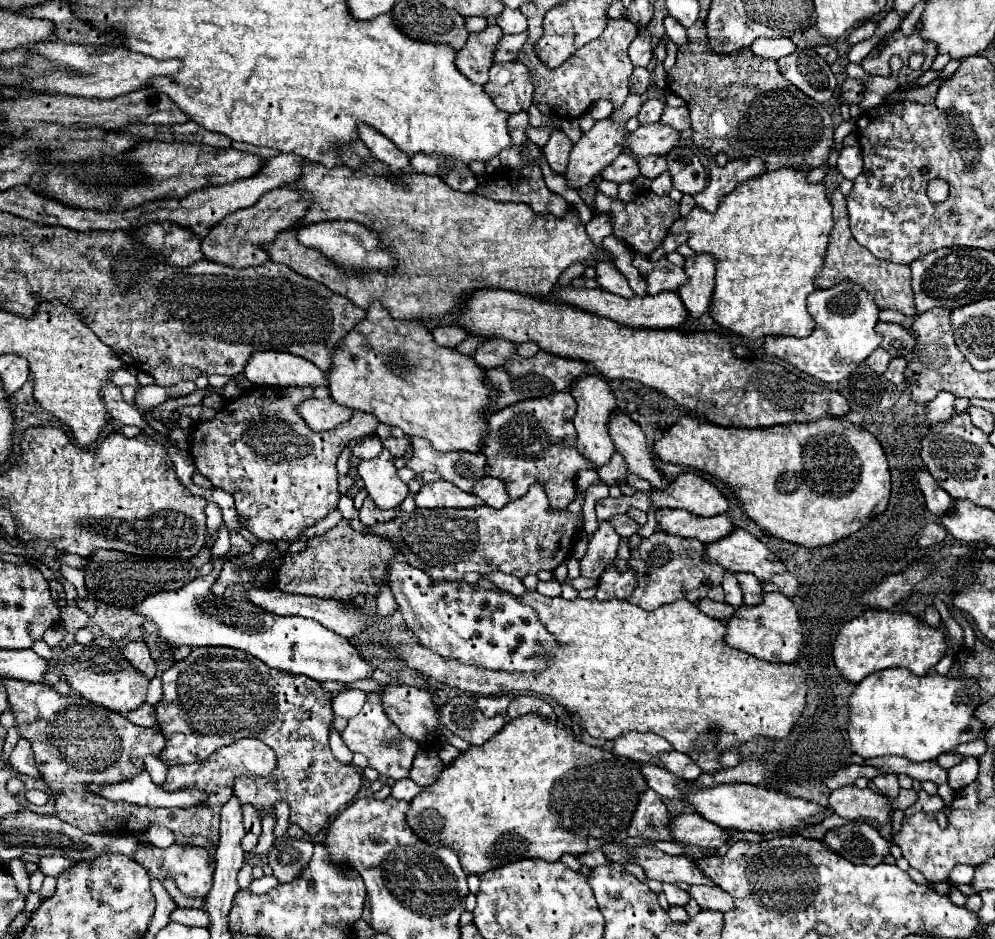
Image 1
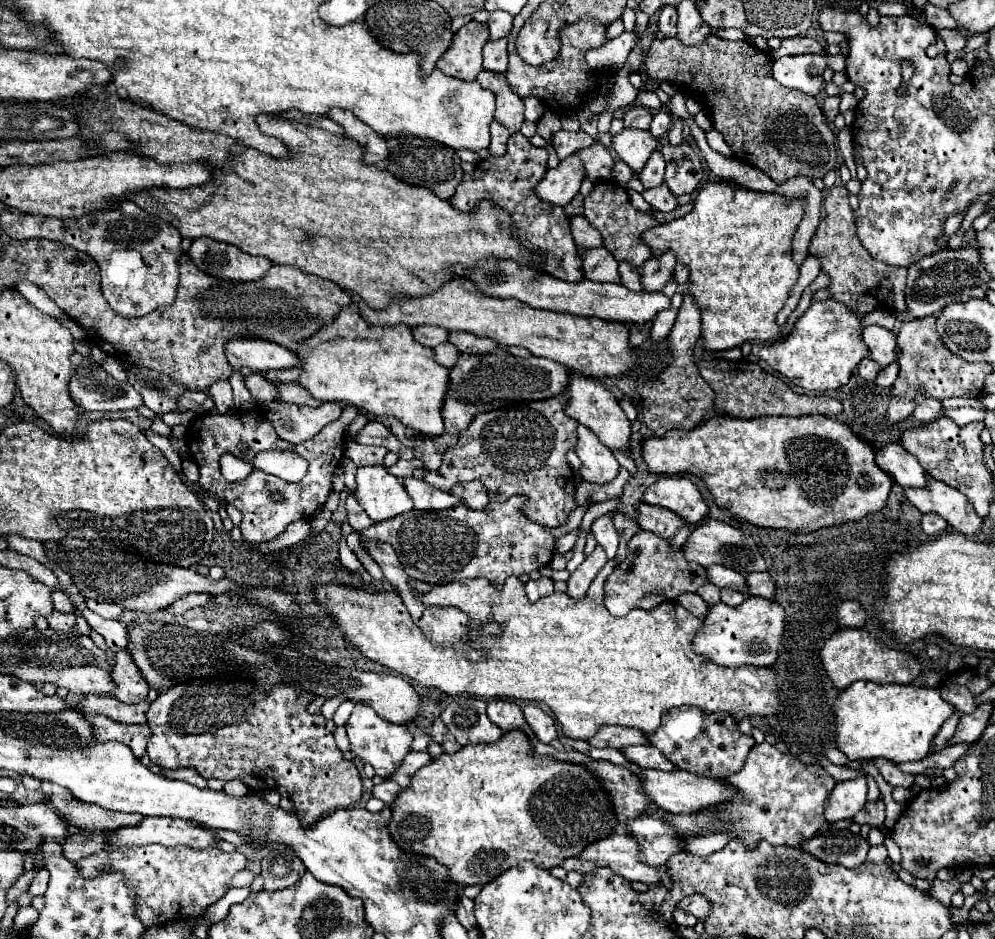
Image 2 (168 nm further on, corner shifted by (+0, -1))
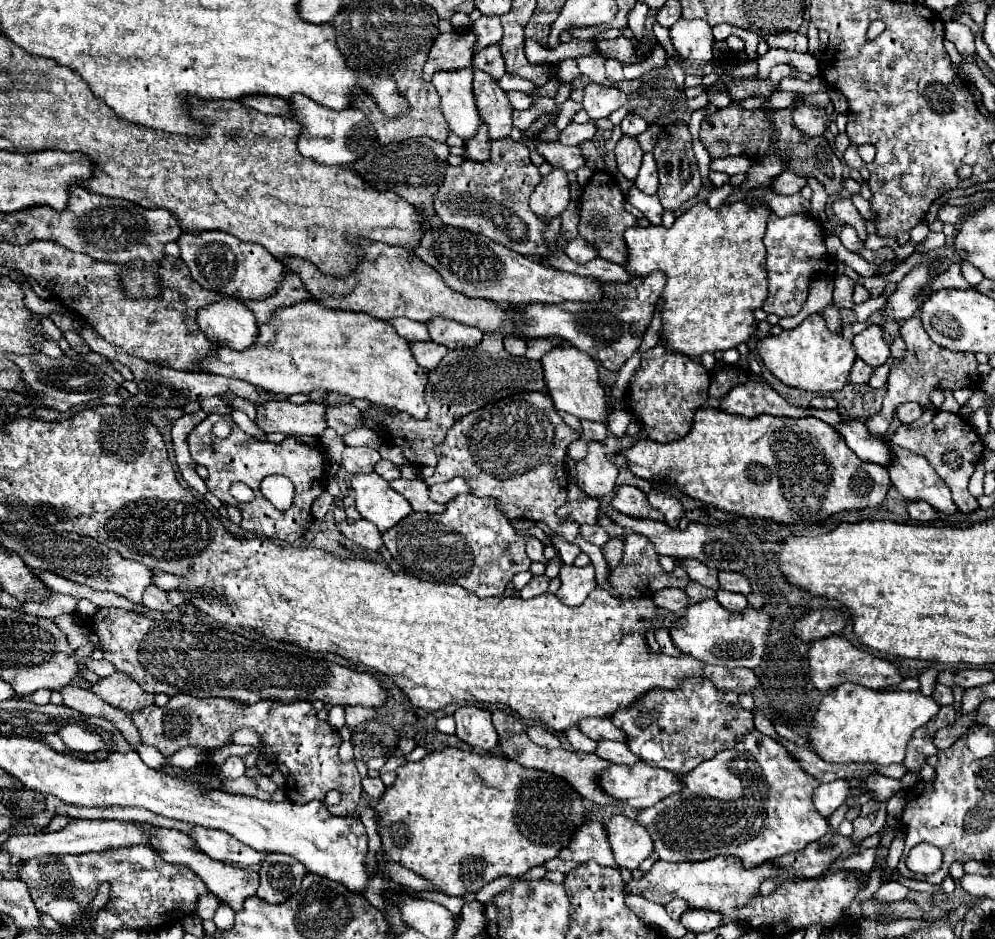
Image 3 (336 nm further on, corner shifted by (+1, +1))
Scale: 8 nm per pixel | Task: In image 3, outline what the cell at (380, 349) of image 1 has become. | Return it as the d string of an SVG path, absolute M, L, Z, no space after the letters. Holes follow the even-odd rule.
M301 301L287 307L277 307L273 317L259 325L257 341L245 351L233 351L223 343L215 343L217 351L211 351L201 361L201 371L221 377L233 377L257 385L269 393L311 393L311 391L335 391L349 395L351 399L363 399L371 405L381 405L395 411L405 411L415 419L425 419L427 405L423 399L427 371L423 371L409 349L409 341L401 339L387 321L373 319L365 313L327 309L315 301Z

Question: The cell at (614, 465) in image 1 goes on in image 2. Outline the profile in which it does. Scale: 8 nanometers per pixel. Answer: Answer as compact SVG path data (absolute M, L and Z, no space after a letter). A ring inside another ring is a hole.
M620 471L616 475L616 479L612 479L606 485L598 485L598 483L582 483L582 489L576 489L576 503L578 505L590 505L590 503L598 503L598 501L606 501L612 499L616 495L622 493L626 481L630 479L628 471Z

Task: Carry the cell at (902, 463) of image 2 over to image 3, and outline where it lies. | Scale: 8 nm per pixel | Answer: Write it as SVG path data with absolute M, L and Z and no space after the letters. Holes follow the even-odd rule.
M851 419L851 421L845 421L845 423L833 425L833 429L845 439L849 449L855 451L861 459L889 467L891 451L887 447L887 443L881 437L871 437L867 433L867 427L861 421Z

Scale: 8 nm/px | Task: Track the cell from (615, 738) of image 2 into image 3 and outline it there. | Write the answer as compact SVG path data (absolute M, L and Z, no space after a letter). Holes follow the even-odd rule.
M589 717L589 719L581 719L579 721L579 729L593 741L601 741L601 739L609 739L609 741L625 741L625 733L619 731L609 719L601 719L601 717Z

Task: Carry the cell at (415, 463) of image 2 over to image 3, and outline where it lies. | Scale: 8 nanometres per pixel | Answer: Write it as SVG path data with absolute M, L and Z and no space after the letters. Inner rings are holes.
M381 459L381 461L375 465L375 473L381 475L383 479L387 479L387 481L399 479L399 467L393 465L391 461L383 461L383 459Z

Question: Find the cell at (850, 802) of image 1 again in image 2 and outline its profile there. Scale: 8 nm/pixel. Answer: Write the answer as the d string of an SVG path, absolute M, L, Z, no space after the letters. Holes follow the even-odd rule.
M864 777L836 783L826 803L826 821L832 823L842 819L852 819L866 805L866 793L868 785Z

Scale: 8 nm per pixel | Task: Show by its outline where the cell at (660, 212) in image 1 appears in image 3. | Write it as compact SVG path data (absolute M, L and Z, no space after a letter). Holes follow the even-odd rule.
M595 171L589 183L583 187L581 213L579 213L579 235L595 247L597 257L617 263L617 265L625 265L627 261L627 247L623 241L623 233L625 229L637 223L637 219L623 209L623 203L625 203L623 193L619 191L617 185L611 183L611 175L605 171Z

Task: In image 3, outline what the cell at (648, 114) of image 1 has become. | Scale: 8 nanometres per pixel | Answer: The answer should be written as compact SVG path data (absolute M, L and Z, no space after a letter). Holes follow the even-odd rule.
M629 113L623 121L621 121L621 131L623 135L629 135L629 137L637 137L641 131L647 129L647 123L645 119L641 119L639 115L635 113Z

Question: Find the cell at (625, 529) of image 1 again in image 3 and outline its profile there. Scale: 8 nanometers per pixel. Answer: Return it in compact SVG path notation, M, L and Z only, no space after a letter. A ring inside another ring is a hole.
M585 525L585 527L579 527L579 533L581 537L585 537L589 543L597 545L597 547L603 547L607 541L609 541L609 535L607 531L601 527L601 525Z

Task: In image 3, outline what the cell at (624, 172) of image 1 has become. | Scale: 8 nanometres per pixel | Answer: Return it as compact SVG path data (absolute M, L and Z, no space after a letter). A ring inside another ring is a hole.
M535 139L537 153L553 167L561 167L565 171L577 171L585 165L585 159L581 155L579 147L567 147L559 141L539 141Z

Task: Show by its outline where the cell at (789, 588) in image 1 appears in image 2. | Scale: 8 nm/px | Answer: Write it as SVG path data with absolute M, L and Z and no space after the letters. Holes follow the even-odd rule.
M750 573L748 577L748 593L772 599L776 595L776 583L768 573Z

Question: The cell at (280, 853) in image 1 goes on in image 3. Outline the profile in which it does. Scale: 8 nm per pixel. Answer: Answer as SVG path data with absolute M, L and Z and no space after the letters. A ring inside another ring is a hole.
M269 853L259 869L261 885L257 897L267 903L283 903L301 889L305 873L305 865L291 855Z

